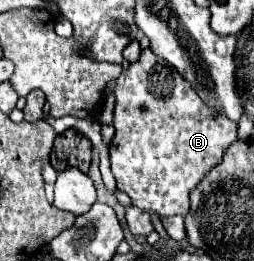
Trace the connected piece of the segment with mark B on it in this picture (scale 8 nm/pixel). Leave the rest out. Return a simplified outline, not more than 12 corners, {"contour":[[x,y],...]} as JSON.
{"contour":[[151,49],[119,75],[117,189],[159,217],[237,139]]}

